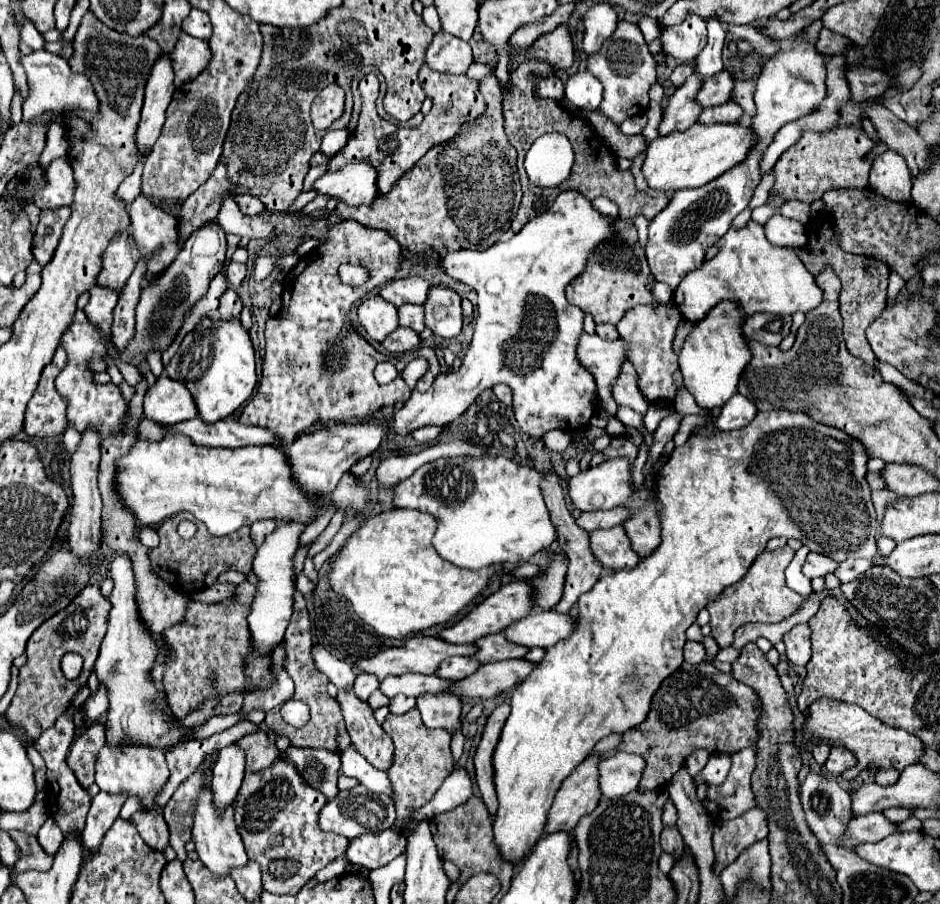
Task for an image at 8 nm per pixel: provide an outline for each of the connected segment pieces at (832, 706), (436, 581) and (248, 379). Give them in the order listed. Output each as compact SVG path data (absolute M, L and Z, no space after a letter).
M820 697L802 715L804 715L804 723L802 723L804 741L822 739L828 743L840 743L842 747L846 747L858 755L856 767L852 767L842 774L846 780L854 779L863 769L902 771L904 767L918 763L920 757L924 755L924 743L920 739L916 739L916 735L912 735L904 729L888 727L886 723L880 723L880 719L872 717L870 713L866 713L864 709L860 709L858 705L852 705L852 703L836 703L836 699Z
M392 509L386 513L378 513L358 531L354 531L354 535L340 551L338 559L332 563L332 589L344 595L352 603L356 615L380 635L384 635L384 631L388 635L388 629L428 629L440 623L448 623L476 599L476 595L492 581L496 573L502 573L500 565L496 565L494 571L492 567L470 571L452 565L446 559L440 559L440 555L436 555L436 549L432 547L432 535L436 533L436 527L438 523L434 515L416 509Z
M202 317L200 323L184 337L178 353L164 369L170 379L182 381L196 399L200 417L206 423L216 423L234 413L256 387L256 361L248 329L240 319Z

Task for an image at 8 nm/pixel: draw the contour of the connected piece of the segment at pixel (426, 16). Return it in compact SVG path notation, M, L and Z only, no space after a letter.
M428 7L428 9L424 9L422 19L424 19L424 23L426 23L434 33L442 31L442 27L440 27L440 19L438 19L438 13L436 13L436 7Z

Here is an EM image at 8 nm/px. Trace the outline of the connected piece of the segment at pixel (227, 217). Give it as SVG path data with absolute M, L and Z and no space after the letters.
M226 193L222 197L222 205L216 217L216 223L226 231L226 233L234 233L240 235L244 239L274 239L274 227L272 223L266 223L262 219L252 219L246 217L238 203L236 203L236 193Z

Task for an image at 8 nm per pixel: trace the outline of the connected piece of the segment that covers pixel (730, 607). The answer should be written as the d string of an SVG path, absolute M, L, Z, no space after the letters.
M780 547L774 551L762 551L756 561L752 563L752 567L748 569L748 573L744 575L744 579L740 579L738 583L732 583L728 587L724 587L724 591L714 599L708 601L706 609L710 611L710 625L712 625L712 637L716 639L718 647L728 647L732 645L734 639L734 631L748 621L756 621L756 623L778 623L788 619L802 603L804 599L808 599L810 595L798 595L796 591L792 591L790 587L786 587L784 581L784 569L788 567L788 563L794 559L794 549Z

